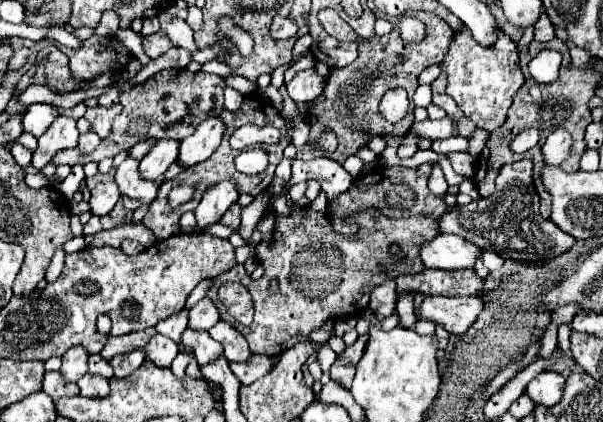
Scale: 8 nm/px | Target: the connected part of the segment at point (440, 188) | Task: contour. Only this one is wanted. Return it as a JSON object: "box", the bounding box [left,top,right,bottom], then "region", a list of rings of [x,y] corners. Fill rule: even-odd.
{"box":[428,162,448,194],"region":[[[434,162],[432,166],[431,176],[429,178],[428,186],[433,194],[446,194],[448,192],[448,184],[446,184],[446,178],[444,178],[444,172],[440,168],[440,164]]]}

